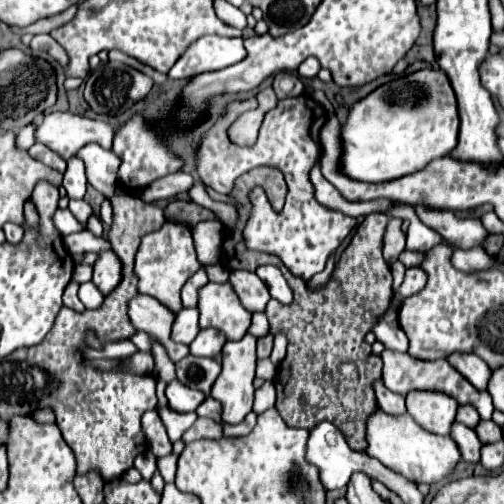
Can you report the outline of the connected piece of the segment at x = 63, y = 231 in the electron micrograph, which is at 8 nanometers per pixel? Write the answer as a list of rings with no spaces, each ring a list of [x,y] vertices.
[[[58,208],[52,220],[54,220],[54,226],[56,226],[56,230],[60,232],[62,238],[66,238],[66,236],[82,230],[82,224],[74,218],[74,214],[72,214],[68,208],[66,208],[66,210],[60,210],[60,208]]]

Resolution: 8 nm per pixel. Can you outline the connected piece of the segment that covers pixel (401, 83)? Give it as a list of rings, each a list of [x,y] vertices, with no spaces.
[[[424,68],[404,78],[396,78],[388,84],[378,86],[366,98],[358,100],[350,112],[346,122],[340,128],[340,170],[358,182],[388,182],[408,174],[422,170],[434,158],[448,156],[458,142],[458,110],[456,96],[450,86],[448,76],[442,70]]]

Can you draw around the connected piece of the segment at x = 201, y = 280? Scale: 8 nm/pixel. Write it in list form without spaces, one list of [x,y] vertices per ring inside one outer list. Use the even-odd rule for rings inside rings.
[[[206,268],[198,270],[182,288],[182,305],[184,308],[196,307],[198,303],[198,288],[208,282]]]

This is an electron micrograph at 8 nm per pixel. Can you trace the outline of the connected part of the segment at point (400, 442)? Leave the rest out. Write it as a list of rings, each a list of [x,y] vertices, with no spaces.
[[[382,410],[374,412],[368,418],[366,440],[368,456],[380,460],[390,470],[396,470],[398,474],[418,484],[436,484],[446,480],[450,474],[454,474],[458,462],[462,460],[458,444],[450,436],[438,436],[428,430],[422,430],[422,426],[418,426],[410,414],[390,416]]]

